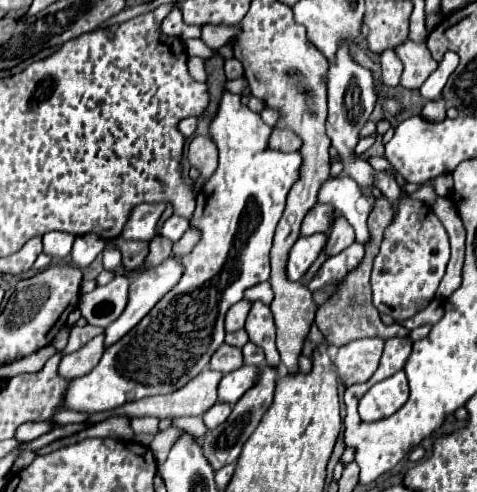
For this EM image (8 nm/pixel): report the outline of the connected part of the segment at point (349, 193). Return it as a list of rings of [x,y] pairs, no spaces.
[[[336,177],[328,179],[318,193],[320,203],[330,203],[342,213],[356,231],[356,241],[366,245],[370,241],[370,231],[367,227],[367,218],[375,205],[374,196],[370,195],[371,205],[364,204],[364,193],[350,177]]]

